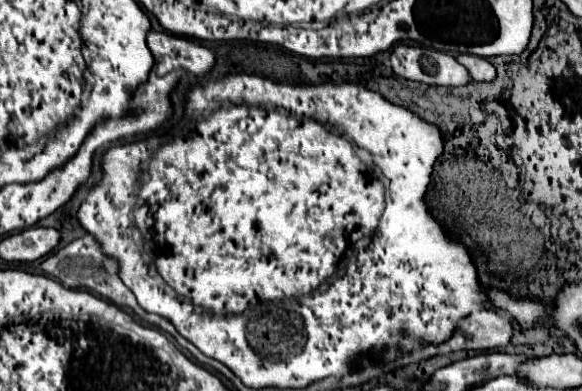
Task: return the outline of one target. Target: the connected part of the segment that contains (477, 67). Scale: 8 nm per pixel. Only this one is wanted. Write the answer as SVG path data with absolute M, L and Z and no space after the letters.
M459 55L457 61L469 71L473 81L493 81L495 79L495 67L487 59L483 59L483 57Z

